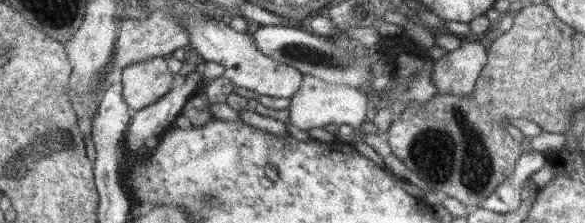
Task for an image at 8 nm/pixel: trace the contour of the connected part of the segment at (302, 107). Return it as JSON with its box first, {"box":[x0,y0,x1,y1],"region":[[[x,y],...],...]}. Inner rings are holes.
{"box":[286,74,366,130],"region":[[[311,74],[301,75],[301,83],[297,91],[290,97],[289,117],[286,122],[300,130],[323,128],[325,124],[346,124],[358,127],[366,118],[365,91],[345,84],[327,83]]]}

